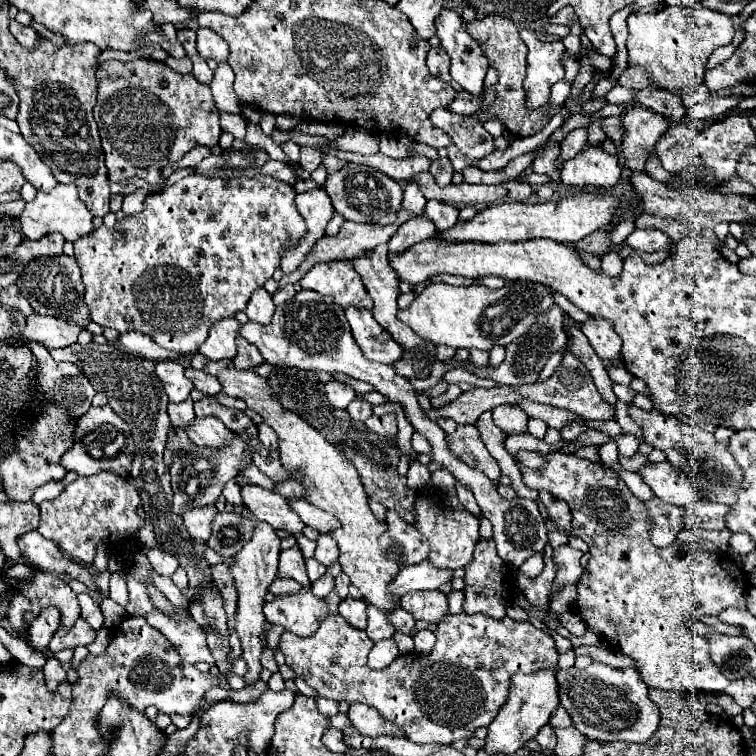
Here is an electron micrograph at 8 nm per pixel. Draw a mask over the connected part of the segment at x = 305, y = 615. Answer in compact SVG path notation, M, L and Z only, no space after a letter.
M311 586L301 588L299 592L275 596L273 602L265 604L263 612L273 626L279 624L297 636L309 636L319 626L323 616L329 614L327 600L317 598Z

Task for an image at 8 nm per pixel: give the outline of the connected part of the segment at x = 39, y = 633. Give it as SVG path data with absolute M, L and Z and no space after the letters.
M47 606L45 610L41 610L41 614L31 622L31 628L29 628L29 638L31 638L31 646L35 650L41 650L45 652L47 646L49 646L49 640L51 636L55 634L55 630L59 628L59 608L55 606Z

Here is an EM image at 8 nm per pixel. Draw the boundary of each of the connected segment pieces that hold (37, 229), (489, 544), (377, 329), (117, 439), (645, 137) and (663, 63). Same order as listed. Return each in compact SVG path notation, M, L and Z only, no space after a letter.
M57 184L51 192L37 192L37 196L25 204L25 210L19 216L21 232L29 240L39 240L49 232L61 232L67 242L75 242L77 238L93 232L93 214L81 202L75 184Z
M479 540L477 548L475 548L475 556L471 560L471 564L465 568L465 602L463 602L463 612L465 614L485 614L489 618L501 620L507 616L507 604L511 602L513 596L509 596L513 592L513 580L511 580L511 568L499 558L499 554L495 552L495 540Z
M347 306L345 308L347 322L351 326L351 332L357 340L357 344L363 348L363 354L367 360L393 364L403 356L403 346L393 340L393 336L375 322L373 312L359 306Z
M101 406L101 408L91 408L87 414L83 414L77 420L75 426L75 436L73 436L73 446L61 456L59 464L65 470L75 470L79 476L91 476L99 474L103 470L115 472L117 476L127 478L131 470L131 458L133 450L129 448L129 428L115 416L111 406Z
M633 104L633 106L627 106L627 110L621 114L621 126L625 130L623 144L621 144L621 152L625 156L625 164L631 170L645 172L645 160L653 152L657 140L667 132L667 120L661 114L657 114L657 112L649 110L649 108L643 108L639 104Z
M665 6L653 14L631 14L629 24L629 64L643 66L661 88L683 88L685 94L697 90L705 74L705 62L713 50L733 42L735 16L707 6Z

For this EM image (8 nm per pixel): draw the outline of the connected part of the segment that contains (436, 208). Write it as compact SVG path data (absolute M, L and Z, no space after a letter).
M427 200L423 214L427 218L431 218L435 222L437 232L445 232L447 228L451 228L457 222L457 214L459 210L455 206L447 206L443 202L435 202L435 200Z

